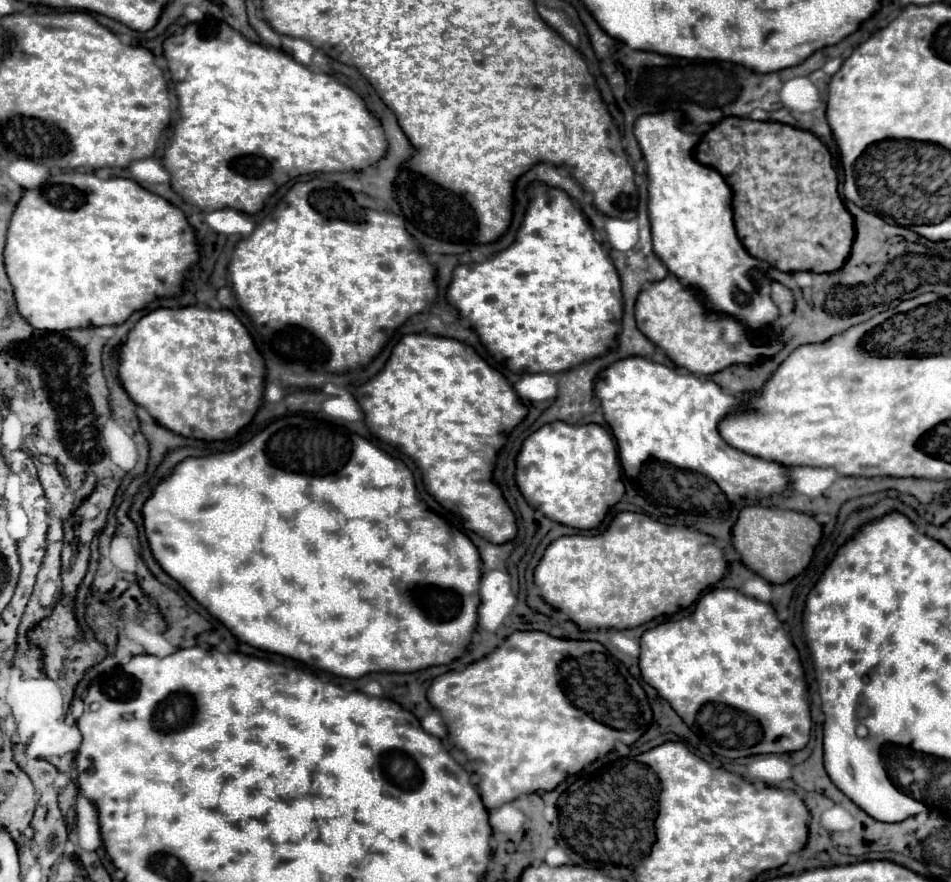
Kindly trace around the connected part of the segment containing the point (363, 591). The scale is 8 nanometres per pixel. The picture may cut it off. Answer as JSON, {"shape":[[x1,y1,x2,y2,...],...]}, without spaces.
{"shape":[[286,415,276,419,248,443,230,453,184,459,146,501,144,529,150,549,162,569,180,581,188,593,218,621,222,621,240,641,270,653,298,659,338,677,358,679,378,671,414,673,434,665,450,665,466,653,478,627,482,559,476,545,460,529,446,523,416,497,414,475,400,459,390,457,386,451,346,427,336,427,336,423,316,419,314,415]]}

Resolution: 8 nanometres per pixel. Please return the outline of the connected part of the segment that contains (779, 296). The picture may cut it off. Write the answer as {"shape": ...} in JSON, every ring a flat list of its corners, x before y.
{"shape":[[776,281,772,283,772,299,780,309,780,315,788,315,794,309,794,295,782,283,776,283]]}

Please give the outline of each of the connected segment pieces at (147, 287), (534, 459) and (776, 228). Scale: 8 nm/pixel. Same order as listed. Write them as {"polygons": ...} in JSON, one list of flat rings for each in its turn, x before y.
{"polygons":[[[52,173,40,189,24,191,10,219,4,265,20,315,40,331,70,331,120,325,158,297,182,295,184,275,200,261,200,249,186,215,132,179,100,179,94,173]],[[554,421,532,433,516,459,516,483,532,507,552,521,576,529,596,529,602,525,608,511,626,493,620,479,616,443,596,423,568,425]],[[740,117,722,119,696,147,696,159,722,173,734,191,734,223,746,251,768,261,778,271,838,271,850,257,854,243,854,217,838,195,838,175,832,167,828,147,810,131,774,121,752,121]]]}

